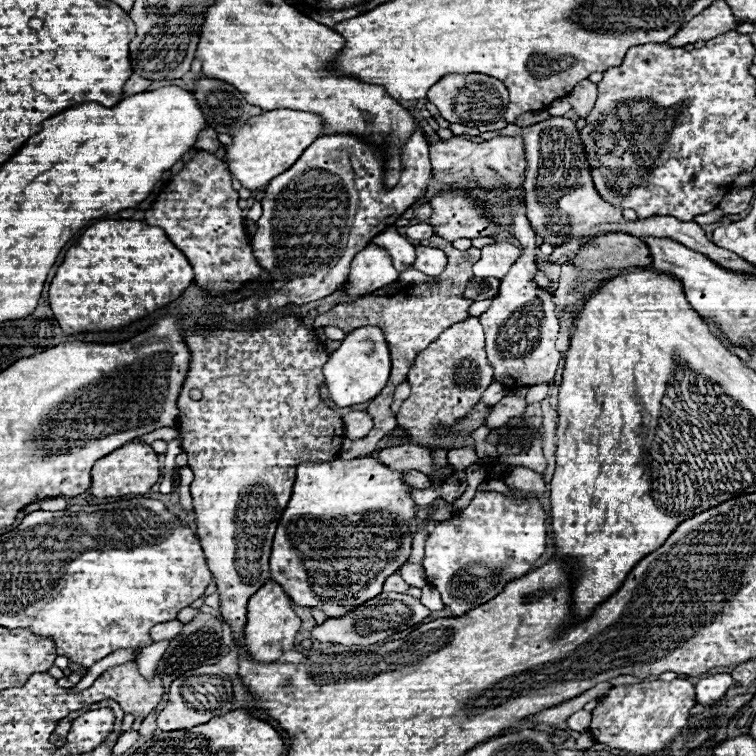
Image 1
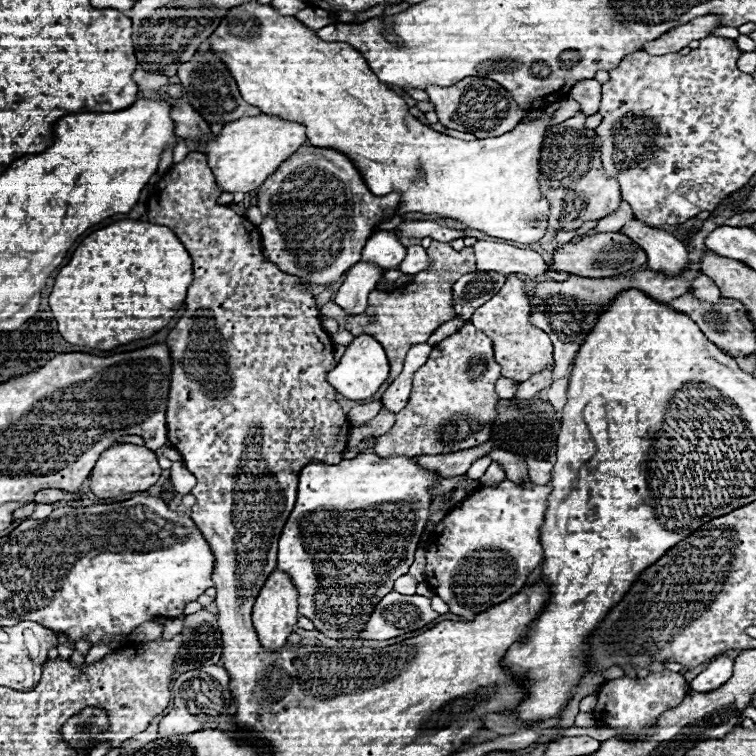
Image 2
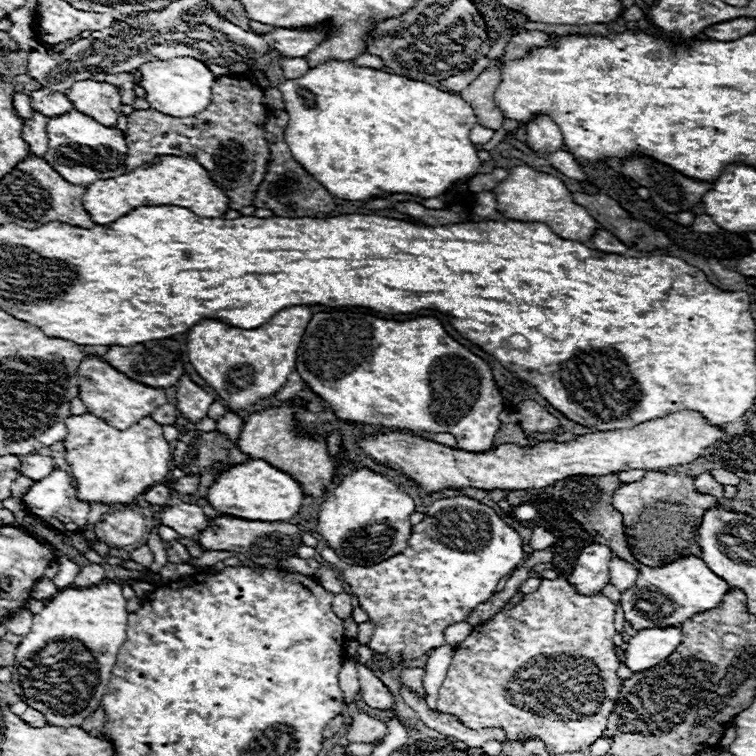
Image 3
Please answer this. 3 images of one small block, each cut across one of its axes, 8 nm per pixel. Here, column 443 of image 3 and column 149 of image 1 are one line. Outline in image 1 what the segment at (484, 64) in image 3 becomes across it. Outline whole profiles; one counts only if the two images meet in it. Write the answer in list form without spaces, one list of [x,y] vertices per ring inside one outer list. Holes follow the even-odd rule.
[[[132,76],[128,82],[126,82],[126,86],[124,86],[124,96],[132,96],[132,94],[138,94],[138,92],[146,92],[148,90],[148,86],[150,86],[150,80],[144,80],[144,78],[140,78],[140,76]]]

